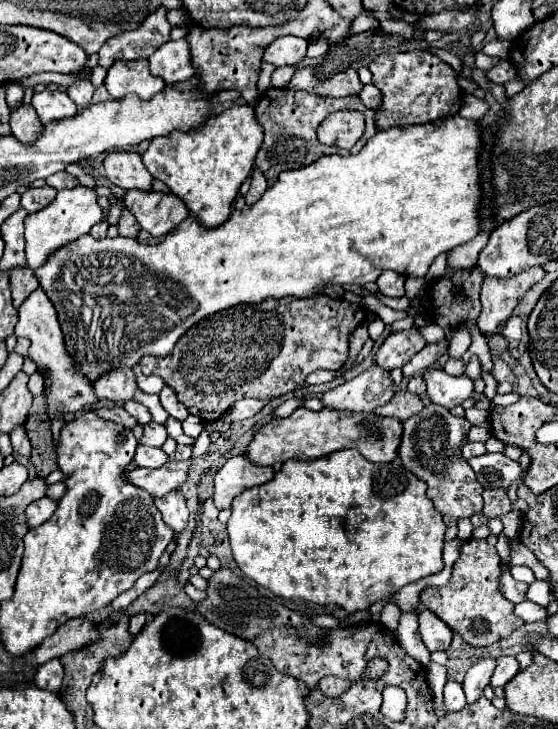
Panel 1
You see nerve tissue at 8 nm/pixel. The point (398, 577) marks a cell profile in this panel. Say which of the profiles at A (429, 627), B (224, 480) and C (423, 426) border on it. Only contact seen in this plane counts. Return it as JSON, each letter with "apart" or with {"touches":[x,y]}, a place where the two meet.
{"A":"apart","B":{"touches":[250,488]},"C":{"touches":[426,487]}}

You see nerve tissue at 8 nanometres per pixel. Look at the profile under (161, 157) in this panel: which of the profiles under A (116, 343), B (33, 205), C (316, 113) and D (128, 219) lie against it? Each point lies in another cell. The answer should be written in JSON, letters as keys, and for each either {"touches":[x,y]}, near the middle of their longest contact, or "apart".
{"A":{"touches":[210,226]},"B":"apart","C":{"touches":[262,135]},"D":"apart"}

